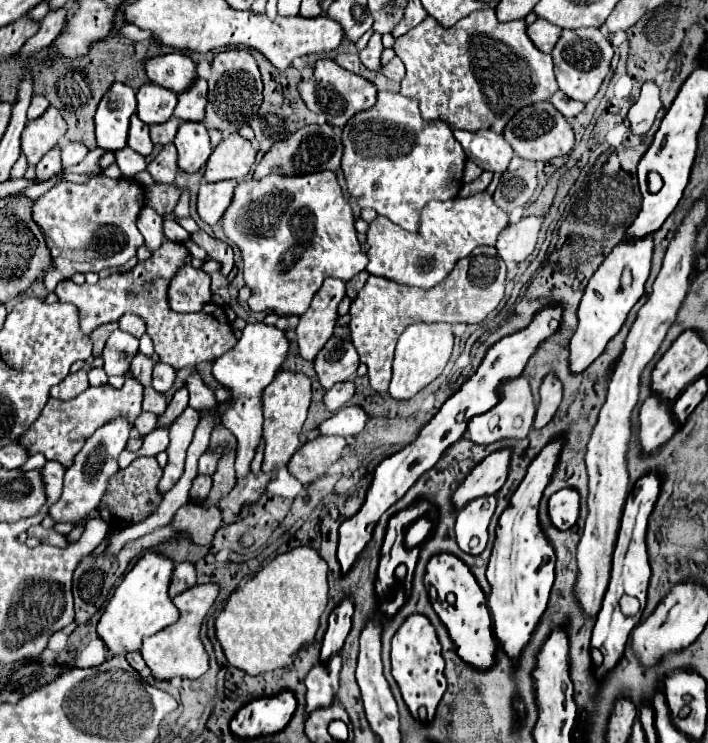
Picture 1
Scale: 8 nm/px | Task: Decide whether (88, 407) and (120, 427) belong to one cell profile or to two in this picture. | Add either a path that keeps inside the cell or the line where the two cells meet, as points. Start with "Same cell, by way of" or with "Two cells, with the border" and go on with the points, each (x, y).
Two cells, with the border (73, 462), (76, 455), (82, 450), (88, 437), (91, 437), (92, 433), (104, 425), (104, 423), (116, 417), (124, 416), (133, 424)

